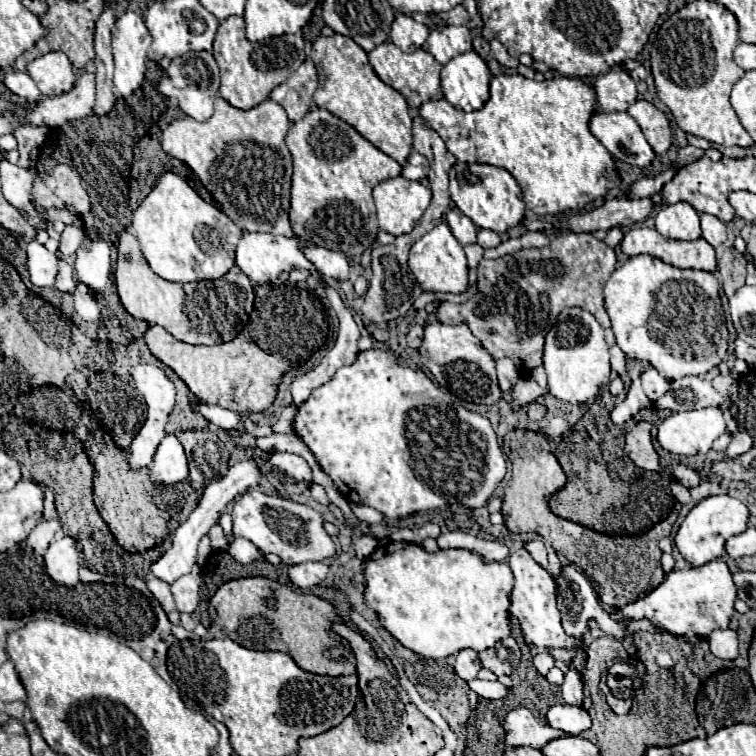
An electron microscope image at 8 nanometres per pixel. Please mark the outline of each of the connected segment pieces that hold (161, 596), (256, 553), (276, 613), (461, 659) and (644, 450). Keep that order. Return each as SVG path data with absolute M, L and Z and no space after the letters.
M150 575L150 579L148 579L148 589L156 595L156 599L160 601L160 605L162 605L162 609L166 611L168 619L170 619L172 623L180 623L180 613L178 613L178 609L176 609L176 605L174 605L174 599L172 599L172 593L170 593L170 585L164 583L162 579L156 579L154 575Z
M236 537L236 539L230 543L228 553L230 553L230 555L234 557L234 561L240 563L240 565L250 565L252 561L256 561L256 559L262 555L256 545L252 545L250 541L246 541L246 539L242 539L242 537Z
M248 577L220 585L210 605L216 609L216 623L220 629L246 649L288 653L300 669L316 675L338 677L356 673L356 659L350 645L332 631L332 621L336 617L332 605L312 593L296 593L266 577Z
M462 649L462 651L456 655L454 669L456 669L456 675L462 677L464 681L476 679L478 671L482 669L482 665L480 665L480 661L478 661L478 657L476 657L476 651L472 651L472 649Z
M638 423L628 435L626 435L626 455L640 467L640 469L662 469L658 463L658 453L652 443L652 425L650 423Z

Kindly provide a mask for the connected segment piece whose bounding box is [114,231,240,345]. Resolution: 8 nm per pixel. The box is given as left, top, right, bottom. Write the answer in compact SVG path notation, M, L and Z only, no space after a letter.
M122 231L118 239L118 261L116 261L116 287L124 309L148 325L164 327L172 337L192 345L218 345L238 335L236 315L236 285L224 277L218 281L196 281L196 283L170 283L158 277L146 263L138 239Z

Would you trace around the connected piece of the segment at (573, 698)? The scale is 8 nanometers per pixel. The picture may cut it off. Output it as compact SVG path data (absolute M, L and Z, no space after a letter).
M570 667L568 673L564 675L564 683L560 687L562 697L568 705L582 707L584 701L584 685L582 685L582 673L576 667Z

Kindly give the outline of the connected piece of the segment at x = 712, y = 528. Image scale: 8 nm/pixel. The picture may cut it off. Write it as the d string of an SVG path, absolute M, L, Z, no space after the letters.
M730 495L706 497L696 507L690 509L690 513L682 521L682 525L674 537L674 543L688 563L692 563L696 567L704 565L724 553L724 541L728 537L740 535L748 529L748 517L750 517L748 507L736 497L730 497Z

